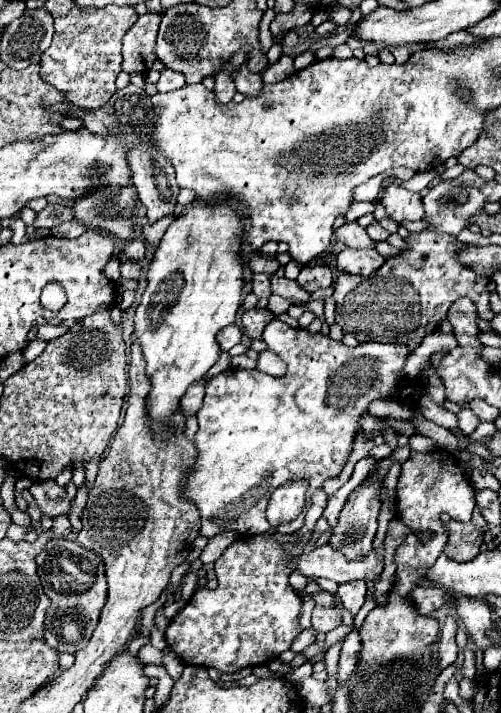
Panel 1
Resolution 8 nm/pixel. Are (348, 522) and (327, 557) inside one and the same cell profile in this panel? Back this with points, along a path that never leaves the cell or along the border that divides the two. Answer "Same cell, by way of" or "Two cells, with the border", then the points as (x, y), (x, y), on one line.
Two cells, with the border (329, 543), (331, 548), (337, 549), (337, 552), (340, 552), (347, 560), (352, 561), (364, 560), (364, 557), (369, 556), (374, 550)

